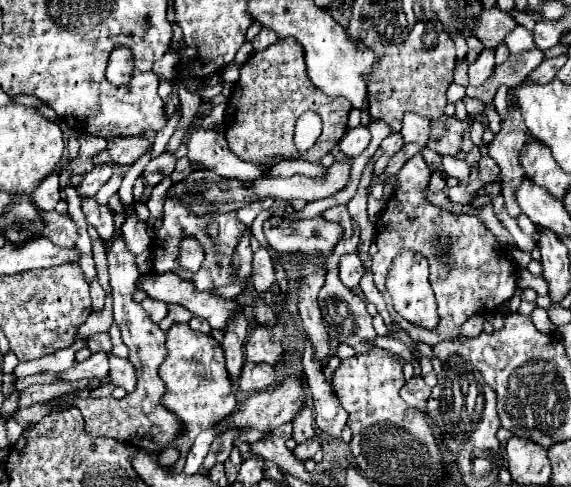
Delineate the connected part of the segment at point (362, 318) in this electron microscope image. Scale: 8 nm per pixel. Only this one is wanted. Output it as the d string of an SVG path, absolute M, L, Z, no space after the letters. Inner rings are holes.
M353 220L354 223L354 233L352 237L348 240L340 240L334 248L332 257L328 259L328 263L324 265L326 267L326 283L324 287L320 289L320 295L318 295L318 305L322 309L322 317L324 317L324 325L330 333L332 339L340 341L340 343L346 343L350 345L352 349L356 349L356 353L368 353L376 347L376 329L372 327L372 315L366 311L366 303L362 299L360 293L348 289L342 285L339 277L339 259L340 256L346 253L356 253L360 228L358 223Z

